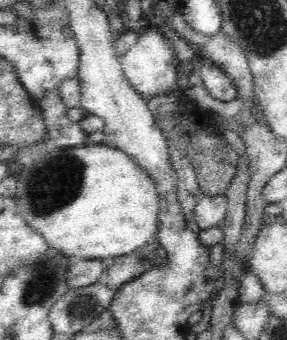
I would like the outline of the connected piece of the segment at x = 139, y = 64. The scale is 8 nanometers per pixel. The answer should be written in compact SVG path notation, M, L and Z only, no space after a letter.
M148 31L140 34L134 46L119 57L125 79L136 93L148 99L170 93L178 88L177 61L173 49L164 35L156 31Z

